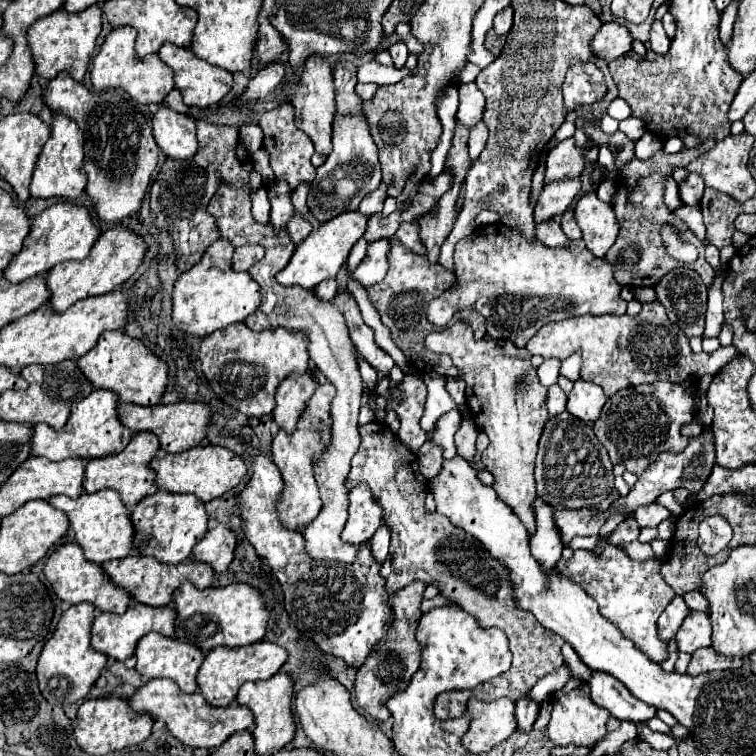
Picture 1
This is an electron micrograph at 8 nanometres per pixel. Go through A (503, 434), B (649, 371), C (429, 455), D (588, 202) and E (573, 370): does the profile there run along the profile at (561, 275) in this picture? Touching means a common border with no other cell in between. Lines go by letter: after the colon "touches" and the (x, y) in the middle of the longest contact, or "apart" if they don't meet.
A: touches (506, 339)
B: touches (574, 316)
C: apart
D: touches (589, 250)
E: apart

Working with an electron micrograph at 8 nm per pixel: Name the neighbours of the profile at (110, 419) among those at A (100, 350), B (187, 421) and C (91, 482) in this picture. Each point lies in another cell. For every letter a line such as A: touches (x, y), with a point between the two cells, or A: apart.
A: touches (111, 391)
B: touches (121, 420)
C: touches (114, 453)

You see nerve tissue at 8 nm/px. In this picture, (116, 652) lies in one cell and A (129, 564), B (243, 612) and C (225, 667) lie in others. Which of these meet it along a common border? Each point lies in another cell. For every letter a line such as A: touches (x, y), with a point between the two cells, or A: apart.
A: touches (152, 605)
B: touches (175, 618)
C: apart

